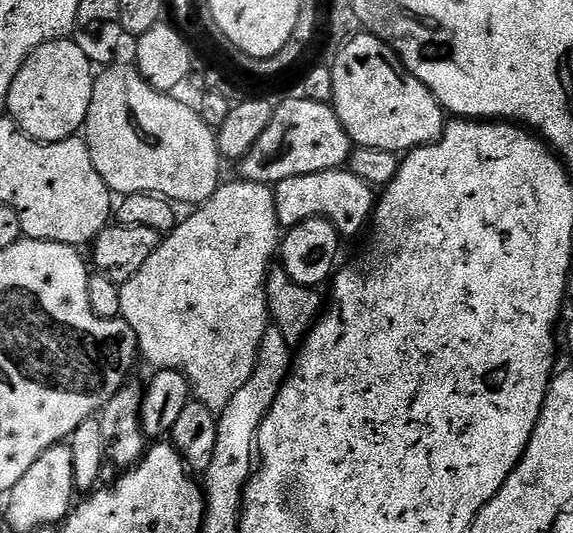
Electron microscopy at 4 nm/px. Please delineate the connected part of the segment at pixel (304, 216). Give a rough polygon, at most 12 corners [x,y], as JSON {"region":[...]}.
{"region":[[344,167],[274,187],[285,230],[320,217],[348,238],[374,213],[373,186]]}

